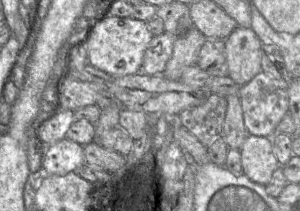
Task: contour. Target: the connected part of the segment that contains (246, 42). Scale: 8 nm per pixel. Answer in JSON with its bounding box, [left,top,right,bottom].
[224,26,262,86]

